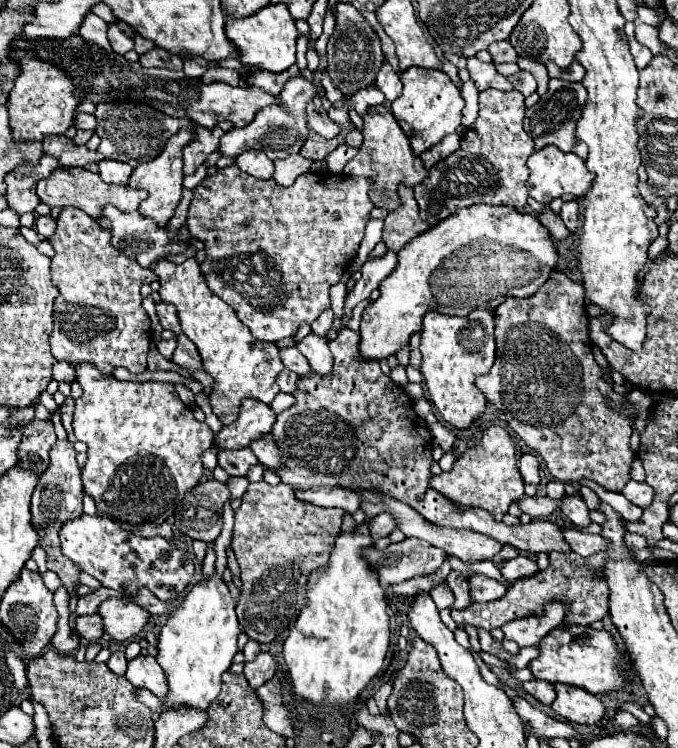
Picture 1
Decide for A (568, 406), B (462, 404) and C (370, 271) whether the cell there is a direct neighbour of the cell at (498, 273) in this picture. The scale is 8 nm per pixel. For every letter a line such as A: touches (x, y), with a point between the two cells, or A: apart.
A: touches (527, 296)
B: touches (467, 315)
C: touches (390, 272)

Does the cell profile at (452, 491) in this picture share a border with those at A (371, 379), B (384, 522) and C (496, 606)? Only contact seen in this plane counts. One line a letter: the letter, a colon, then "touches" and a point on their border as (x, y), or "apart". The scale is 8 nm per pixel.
A: touches (460, 504)
B: apart
C: apart

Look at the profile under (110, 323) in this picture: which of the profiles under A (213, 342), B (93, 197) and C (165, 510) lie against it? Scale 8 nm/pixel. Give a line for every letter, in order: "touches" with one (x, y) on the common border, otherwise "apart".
A: touches (155, 273)
B: touches (87, 214)
C: touches (95, 366)

